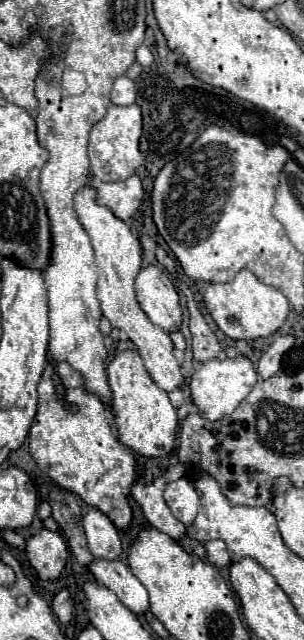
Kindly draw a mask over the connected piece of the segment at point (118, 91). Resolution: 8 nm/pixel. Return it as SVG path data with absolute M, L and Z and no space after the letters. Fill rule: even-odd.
M121 75L111 91L111 103L115 105L129 105L135 101L135 83L127 75Z

